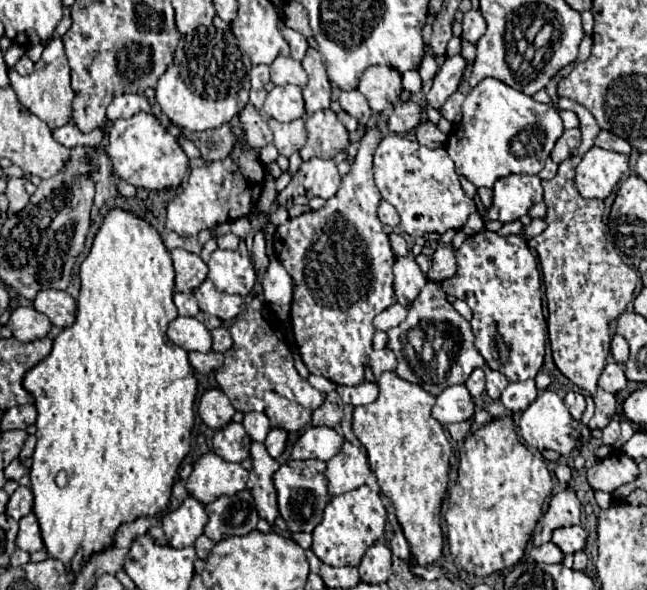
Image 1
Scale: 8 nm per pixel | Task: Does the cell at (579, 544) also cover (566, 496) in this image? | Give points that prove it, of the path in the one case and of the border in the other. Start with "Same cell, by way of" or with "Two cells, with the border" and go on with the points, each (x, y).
Two cells, with the border (552, 542), (553, 533), (557, 531), (557, 529), (562, 529), (563, 527), (573, 527), (573, 525), (584, 525)

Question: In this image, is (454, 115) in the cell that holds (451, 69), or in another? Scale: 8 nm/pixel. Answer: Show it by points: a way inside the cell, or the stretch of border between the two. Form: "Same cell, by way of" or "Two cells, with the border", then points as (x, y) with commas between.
Two cells, with the border (439, 110), (445, 104), (445, 101), (447, 101), (447, 99), (451, 97), (453, 93), (456, 93), (458, 91)

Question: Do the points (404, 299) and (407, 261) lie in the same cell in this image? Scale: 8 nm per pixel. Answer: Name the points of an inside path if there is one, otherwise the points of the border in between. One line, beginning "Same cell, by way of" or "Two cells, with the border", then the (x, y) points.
Same cell, by way of (400, 297)

